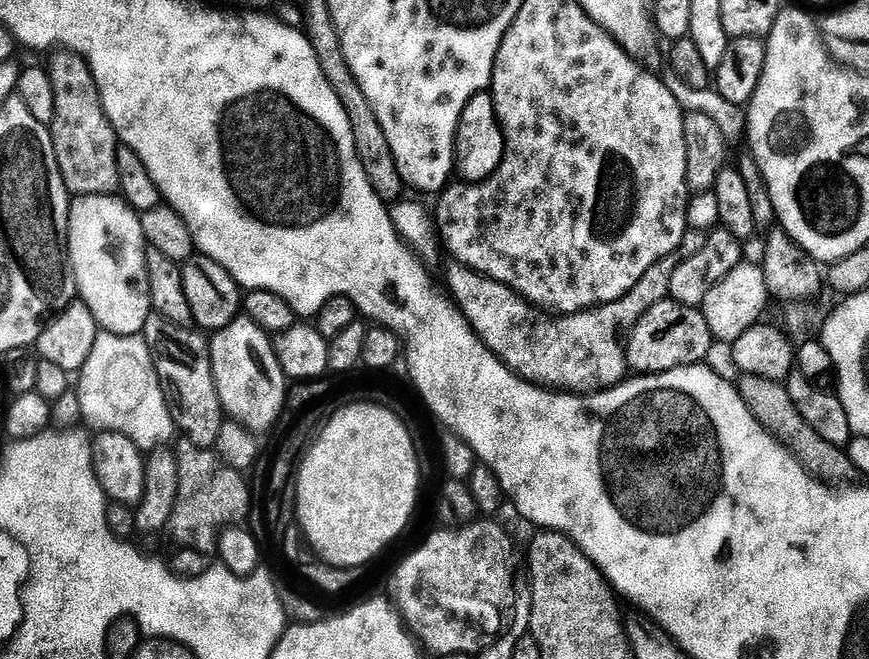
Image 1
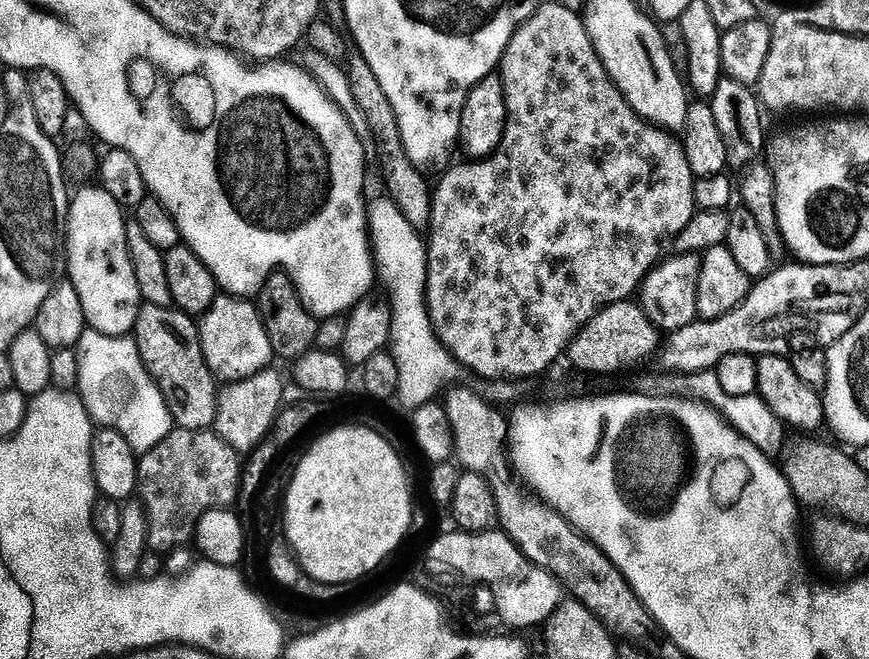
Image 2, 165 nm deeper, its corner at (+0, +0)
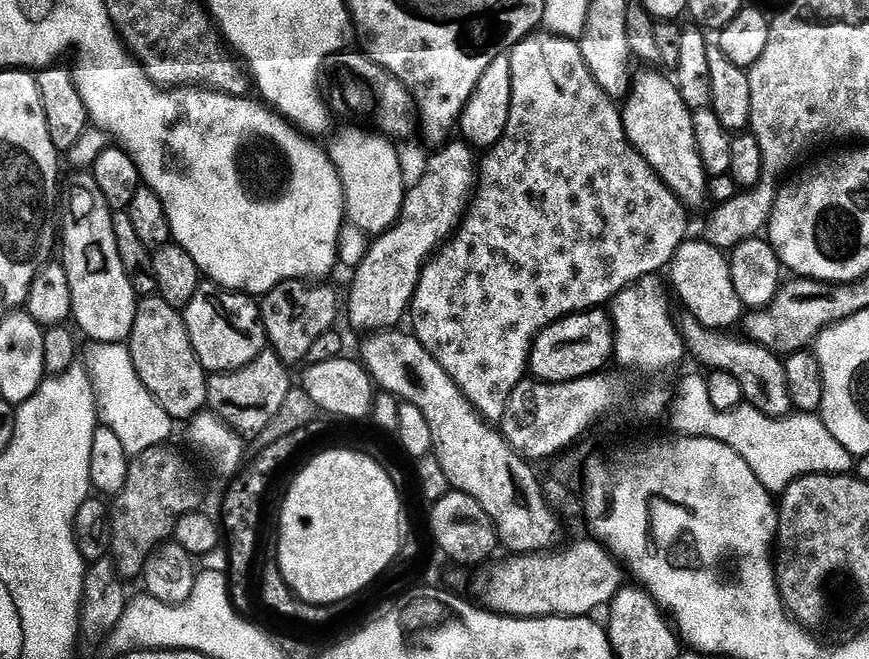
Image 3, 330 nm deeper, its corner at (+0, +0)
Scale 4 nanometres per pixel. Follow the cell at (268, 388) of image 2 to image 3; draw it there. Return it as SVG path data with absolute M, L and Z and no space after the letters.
M265 350L258 354L258 358L254 358L254 362L250 362L241 368L235 368L233 372L218 372L208 377L208 408L210 411L226 423L240 436L244 438L256 438L262 430L269 425L271 418L277 414L282 407L282 402L286 396L290 394L294 387L294 381L290 373L289 365L283 364L277 358L275 352Z

